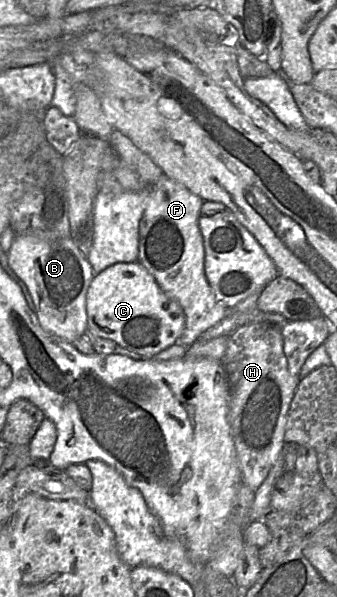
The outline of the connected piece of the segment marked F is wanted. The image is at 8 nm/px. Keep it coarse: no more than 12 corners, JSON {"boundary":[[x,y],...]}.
{"boundary":[[148,188],[138,262],[183,308],[189,347],[229,314],[205,274],[204,201]]}

